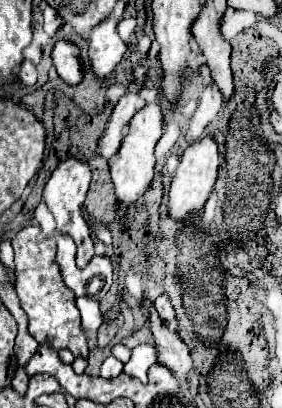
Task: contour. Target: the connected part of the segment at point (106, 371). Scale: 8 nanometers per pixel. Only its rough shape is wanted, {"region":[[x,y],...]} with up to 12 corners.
{"region":[[109,356],[101,364],[101,378],[115,378],[123,372],[123,362]]}

